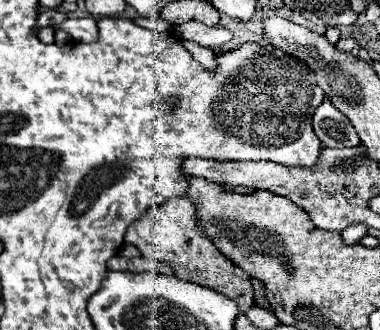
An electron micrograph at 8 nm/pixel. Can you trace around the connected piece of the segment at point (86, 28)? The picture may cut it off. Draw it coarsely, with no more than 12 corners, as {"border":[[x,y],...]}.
{"border":[[92,16],[68,18],[54,26],[78,42],[96,42],[98,26]]}

